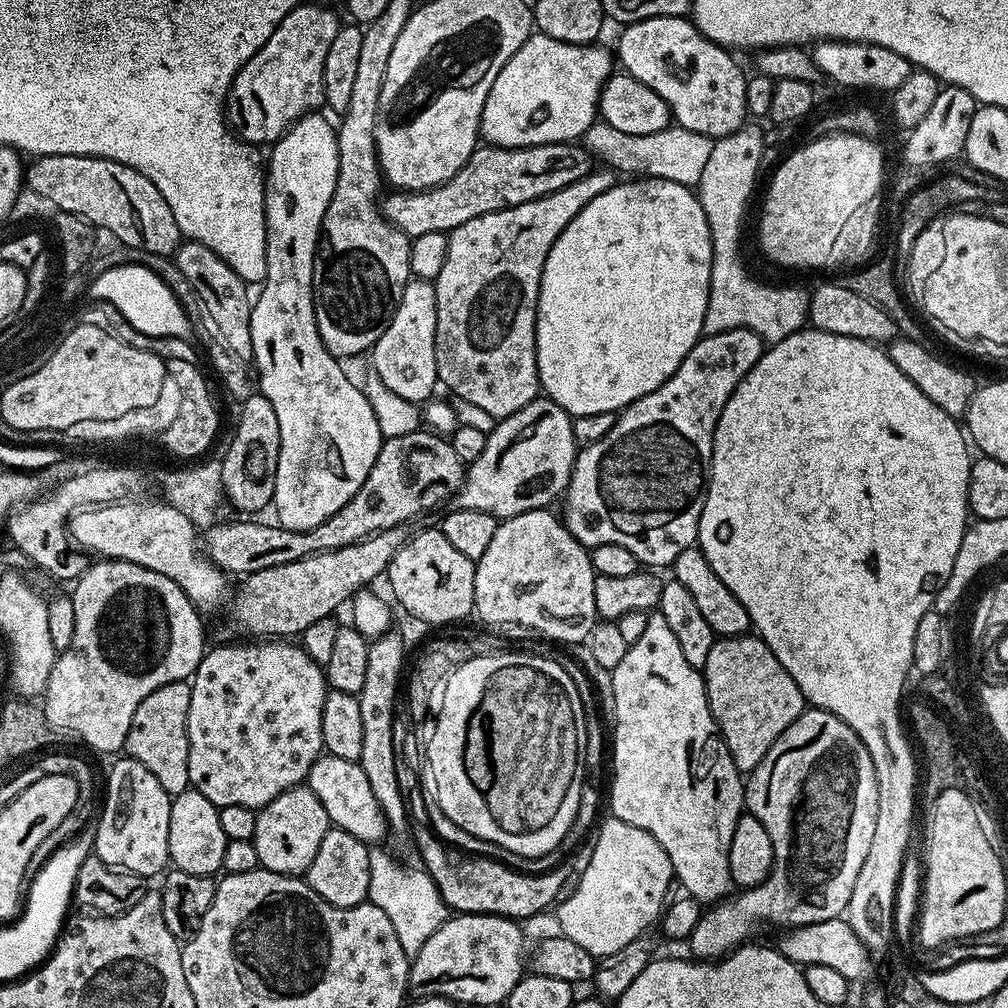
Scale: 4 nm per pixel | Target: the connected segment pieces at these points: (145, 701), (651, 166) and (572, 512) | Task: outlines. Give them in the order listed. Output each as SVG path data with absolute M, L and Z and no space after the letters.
M179 680L178 682L170 682L166 686L158 686L158 690L154 690L154 694L142 698L142 706L138 706L138 710L134 710L134 722L130 722L130 730L126 734L126 742L123 747L123 751L131 759L142 762L142 766L146 766L146 770L150 770L150 774L154 774L154 778L158 778L162 790L166 790L166 794L171 797L182 794L190 787L188 783L190 778L188 715L190 714L191 693L191 683L188 680Z
M601 120L591 124L582 137L582 146L593 157L602 158L613 171L620 170L626 176L678 182L688 187L699 185L703 167L710 158L714 144L713 137L679 126L669 126L654 134L634 135L623 133Z
M735 328L718 334L701 336L700 341L690 350L690 354L686 354L686 358L682 358L678 370L674 370L674 374L670 374L670 378L666 378L666 382L662 382L662 386L658 386L658 390L654 390L650 394L638 398L633 404L627 404L625 408L620 409L614 426L610 426L606 435L598 438L598 442L583 445L577 451L576 461L570 474L570 482L562 497L562 505L564 504L562 519L564 525L570 530L570 534L579 544L583 544L589 550L607 544L626 546L626 550L630 550L630 554L634 554L634 558L638 558L641 565L652 570L660 570L656 568L667 569L678 558L678 554L682 554L682 550L693 547L697 543L700 535L702 506L706 502L706 494L708 493L708 475L712 473L712 447L714 446L716 423L726 406L726 402L742 382L742 378L746 378L746 374L758 362L758 358L764 351L766 351L764 339L745 328Z

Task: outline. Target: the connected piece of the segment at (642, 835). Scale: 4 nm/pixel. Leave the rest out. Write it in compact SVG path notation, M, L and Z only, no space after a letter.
M608 818L602 824L599 825L600 833L599 828L595 833L596 845L592 848L592 856L587 857L586 870L575 881L576 889L572 896L565 895L558 904L559 931L595 958L614 954L614 950L622 950L622 946L630 946L630 942L641 939L647 933L644 931L659 921L669 899L668 887L674 884L672 863L666 850L662 850L662 846L658 846L656 839L646 834L646 830L638 830L615 818Z

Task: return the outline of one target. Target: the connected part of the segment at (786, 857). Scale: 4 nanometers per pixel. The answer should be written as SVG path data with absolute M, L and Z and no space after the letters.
M809 707L782 732L762 762L749 773L744 800L751 816L766 826L772 847L772 869L762 884L713 903L701 915L698 926L694 926L686 941L687 947L692 947L691 955L698 960L715 962L727 956L751 941L756 928L763 924L787 930L845 915L850 894L854 894L854 882L862 870L862 862L866 862L874 838L874 822L878 818L878 778L870 750L866 750L862 738L858 738L842 718L821 708Z

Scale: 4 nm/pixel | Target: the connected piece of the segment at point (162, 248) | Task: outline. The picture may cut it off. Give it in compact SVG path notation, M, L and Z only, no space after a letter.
M62 154L61 156L37 156L26 168L26 188L37 191L45 199L50 199L61 213L69 212L80 216L97 229L105 228L112 236L117 236L119 243L125 248L146 250L158 258L171 257L182 243L178 230L178 222L174 222L174 210L166 206L166 198L138 170L101 156L75 156Z

